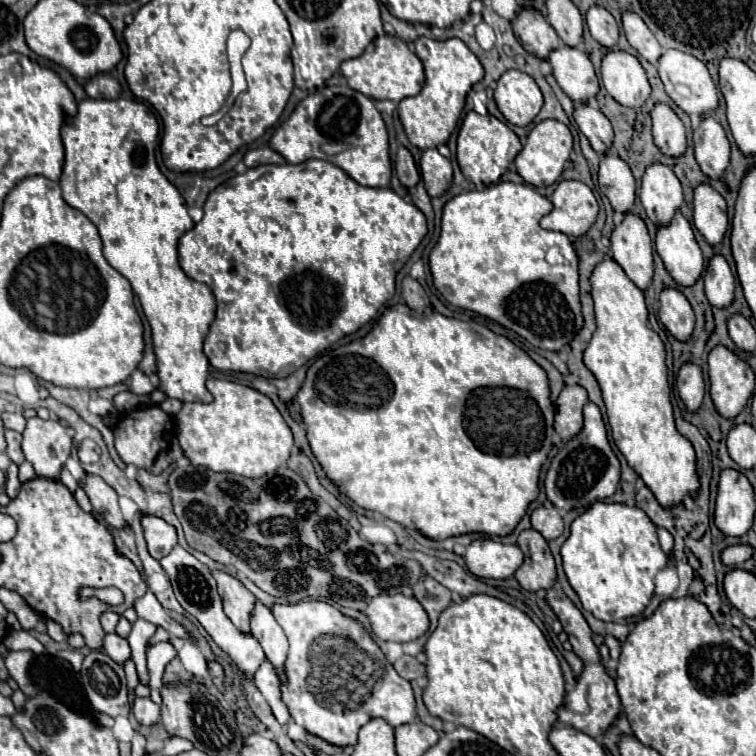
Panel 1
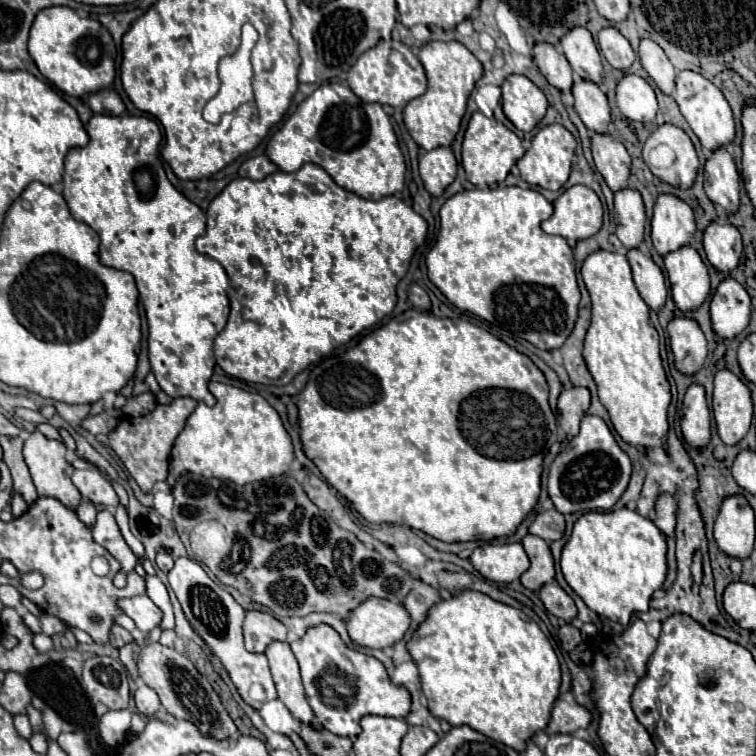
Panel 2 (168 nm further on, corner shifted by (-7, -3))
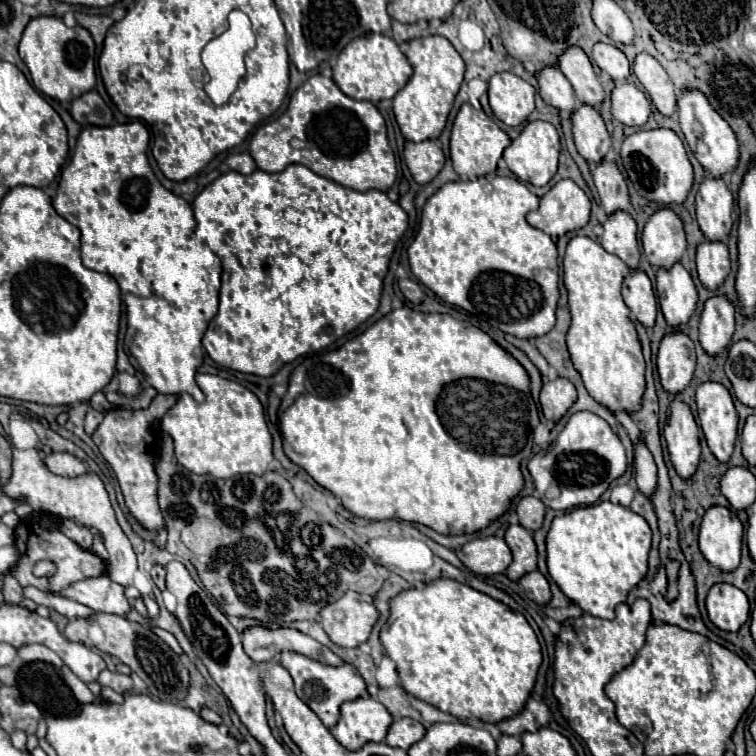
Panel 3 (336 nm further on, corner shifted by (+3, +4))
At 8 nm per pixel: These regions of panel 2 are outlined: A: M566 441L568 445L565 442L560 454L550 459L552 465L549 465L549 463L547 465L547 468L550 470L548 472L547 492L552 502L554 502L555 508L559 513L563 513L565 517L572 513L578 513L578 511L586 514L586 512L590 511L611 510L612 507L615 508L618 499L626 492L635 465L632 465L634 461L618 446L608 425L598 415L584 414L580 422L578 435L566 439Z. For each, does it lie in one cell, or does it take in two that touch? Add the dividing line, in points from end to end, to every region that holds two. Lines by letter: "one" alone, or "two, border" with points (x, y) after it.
A: one

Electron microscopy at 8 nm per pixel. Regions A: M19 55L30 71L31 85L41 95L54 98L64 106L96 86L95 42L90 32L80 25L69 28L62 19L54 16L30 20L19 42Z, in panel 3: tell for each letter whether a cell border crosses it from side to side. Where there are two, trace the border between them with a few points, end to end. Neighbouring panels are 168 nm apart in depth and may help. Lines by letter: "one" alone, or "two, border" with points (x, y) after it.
A: one

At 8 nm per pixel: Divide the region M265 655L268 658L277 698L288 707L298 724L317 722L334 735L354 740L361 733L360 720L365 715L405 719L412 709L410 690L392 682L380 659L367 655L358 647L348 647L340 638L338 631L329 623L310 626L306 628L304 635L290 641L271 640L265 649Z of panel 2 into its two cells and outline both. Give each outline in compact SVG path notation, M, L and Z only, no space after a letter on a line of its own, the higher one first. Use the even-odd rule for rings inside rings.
M329 623L315 624L306 628L304 635L290 639L289 644L295 658L298 660L306 700L310 708L312 708L315 722L330 731L330 733L354 740L361 733L360 720L365 715L381 715L405 719L410 714L412 709L410 690L405 686L392 682L386 667L380 659L367 655L363 652L363 649L358 647L348 647L340 638L338 631Z
M271 640L265 649L277 698L288 707L298 724L315 723L314 714L306 700L298 660L289 641Z

